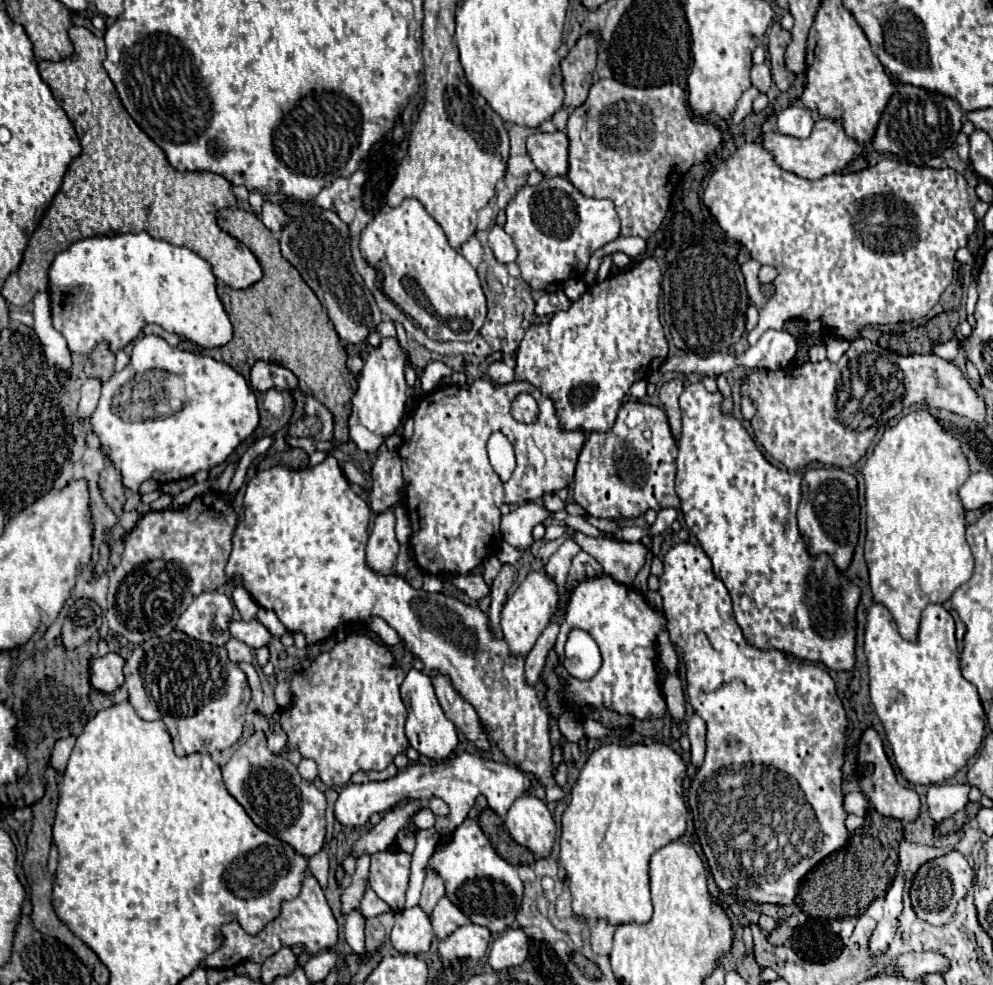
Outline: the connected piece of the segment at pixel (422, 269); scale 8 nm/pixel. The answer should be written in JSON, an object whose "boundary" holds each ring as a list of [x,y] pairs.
{"boundary":[[[406,199],[402,205],[380,211],[374,215],[374,219],[366,225],[360,239],[360,251],[364,259],[374,265],[382,275],[382,287],[384,293],[406,313],[410,315],[430,339],[438,341],[472,341],[486,319],[486,297],[480,287],[480,279],[476,275],[476,269],[450,247],[442,227],[428,215],[428,211],[422,207],[416,199]]]}

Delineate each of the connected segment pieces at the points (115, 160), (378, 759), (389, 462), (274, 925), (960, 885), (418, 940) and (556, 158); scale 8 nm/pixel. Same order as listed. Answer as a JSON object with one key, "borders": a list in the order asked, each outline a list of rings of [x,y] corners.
{"borders":[[[[72,25],[68,29],[68,37],[74,45],[74,55],[70,55],[68,59],[64,59],[60,63],[40,61],[38,71],[40,71],[42,81],[50,87],[58,105],[66,111],[68,119],[72,121],[76,135],[80,139],[80,145],[82,145],[82,153],[70,163],[60,191],[54,195],[38,229],[30,235],[28,245],[26,245],[26,255],[22,257],[18,271],[10,273],[8,279],[4,281],[2,297],[16,307],[24,307],[32,301],[32,297],[38,291],[48,291],[48,269],[50,269],[54,257],[60,251],[68,249],[68,245],[78,239],[96,237],[96,235],[140,233],[140,231],[146,231],[154,239],[162,239],[172,245],[188,247],[190,251],[194,251],[196,255],[206,259],[212,267],[212,273],[222,283],[230,285],[232,289],[246,289],[246,287],[254,285],[262,277],[262,269],[260,269],[256,257],[238,239],[220,231],[220,227],[216,223],[218,209],[230,207],[236,201],[236,197],[232,193],[232,185],[216,173],[176,171],[168,163],[164,151],[134,123],[134,119],[122,107],[116,87],[102,67],[102,61],[106,59],[104,41],[98,39],[86,27],[76,27],[76,25]]],[[[352,633],[338,641],[328,653],[320,653],[318,657],[314,657],[310,667],[294,671],[288,677],[292,703],[286,709],[276,709],[274,713],[266,715],[266,719],[270,731],[282,729],[286,733],[286,751],[298,749],[302,757],[316,761],[318,777],[326,787],[344,787],[356,771],[382,771],[394,761],[398,753],[406,753],[406,707],[400,699],[402,681],[404,671],[400,665],[396,665],[394,655],[384,643],[378,643],[368,635]]],[[[380,449],[376,463],[372,467],[372,493],[370,509],[380,515],[400,499],[400,489],[404,487],[400,457],[394,451]]],[[[306,871],[298,897],[284,901],[280,905],[280,915],[272,923],[268,923],[262,931],[258,931],[256,935],[248,935],[236,921],[232,921],[220,929],[220,937],[224,939],[224,943],[212,955],[208,955],[208,959],[204,959],[204,963],[200,963],[202,967],[226,969],[226,967],[234,967],[242,961],[264,963],[280,947],[290,947],[294,943],[302,943],[306,947],[306,951],[314,955],[314,953],[320,953],[322,949],[332,949],[336,945],[338,925],[336,925],[336,919],[334,919],[328,903],[326,903],[322,887],[318,885],[316,877],[310,871]]],[[[950,851],[944,857],[924,863],[916,871],[916,875],[912,879],[912,887],[910,887],[910,901],[912,901],[914,913],[918,915],[918,919],[922,919],[930,925],[938,925],[938,927],[948,925],[952,921],[958,901],[972,887],[972,881],[974,881],[974,869],[968,865],[966,857],[958,851]]],[[[420,907],[396,913],[396,925],[390,933],[390,943],[398,953],[422,955],[430,949],[434,931],[428,915]]],[[[562,131],[534,133],[526,141],[528,155],[544,177],[566,177],[568,173],[568,137]]]]}

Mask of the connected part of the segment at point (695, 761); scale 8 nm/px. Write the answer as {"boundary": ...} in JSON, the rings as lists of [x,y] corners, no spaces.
{"boundary":[[[692,715],[688,719],[688,725],[686,725],[686,735],[690,739],[690,745],[692,745],[692,765],[698,769],[702,759],[704,759],[704,737],[706,737],[706,723],[700,715]]]}

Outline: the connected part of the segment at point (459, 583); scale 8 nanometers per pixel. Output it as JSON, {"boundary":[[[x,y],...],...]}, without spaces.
{"boundary":[[[458,575],[458,577],[452,577],[452,585],[460,591],[464,591],[470,599],[482,599],[484,595],[488,595],[490,587],[486,585],[484,577],[482,575]]]}

